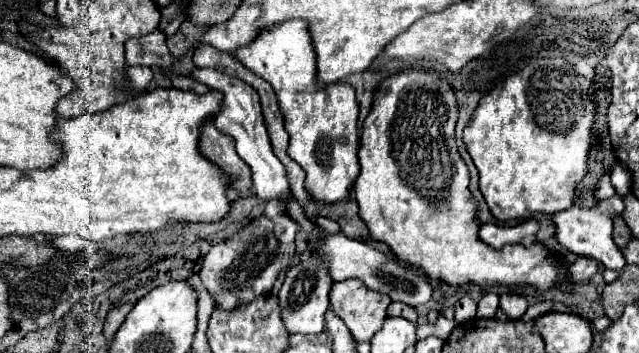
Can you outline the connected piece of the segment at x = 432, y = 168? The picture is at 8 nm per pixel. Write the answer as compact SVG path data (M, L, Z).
M404 68L382 80L360 136L360 174L354 184L360 216L364 214L364 222L372 236L386 242L398 260L422 268L430 278L438 278L454 286L464 282L492 286L498 282L506 286L534 284L538 288L552 288L558 280L562 264L556 256L548 254L542 244L510 244L494 250L476 238L480 222L476 218L476 200L468 190L468 166L456 150L456 120L458 106L454 90L436 70Z

